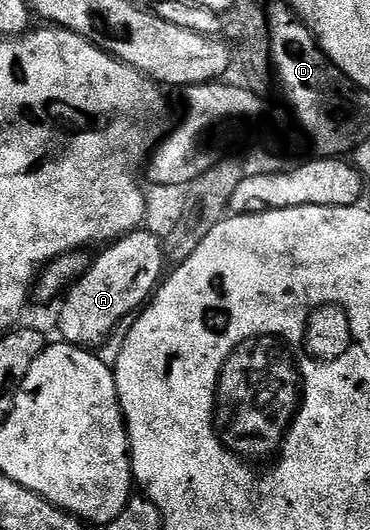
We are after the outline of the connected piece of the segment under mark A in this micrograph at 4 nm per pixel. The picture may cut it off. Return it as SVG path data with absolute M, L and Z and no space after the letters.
M146 229L130 231L118 239L106 244L99 256L94 256L90 267L69 287L62 296L63 304L59 307L59 335L58 338L75 347L88 349L98 348L98 343L122 321L123 318L134 316L150 300L154 290L164 278L165 256L162 245L157 237Z

